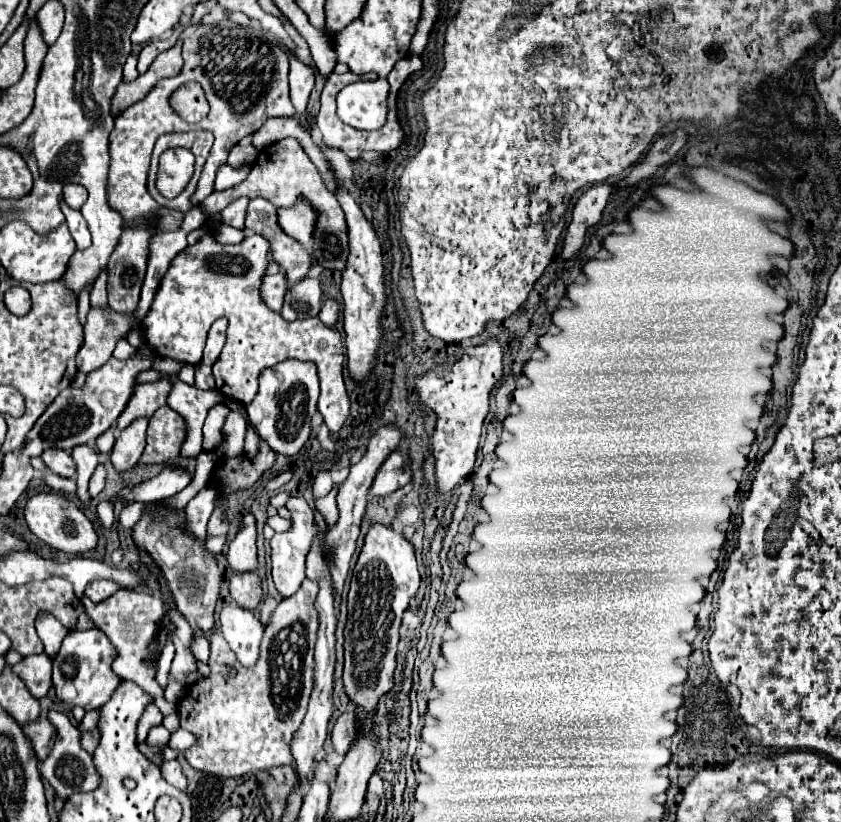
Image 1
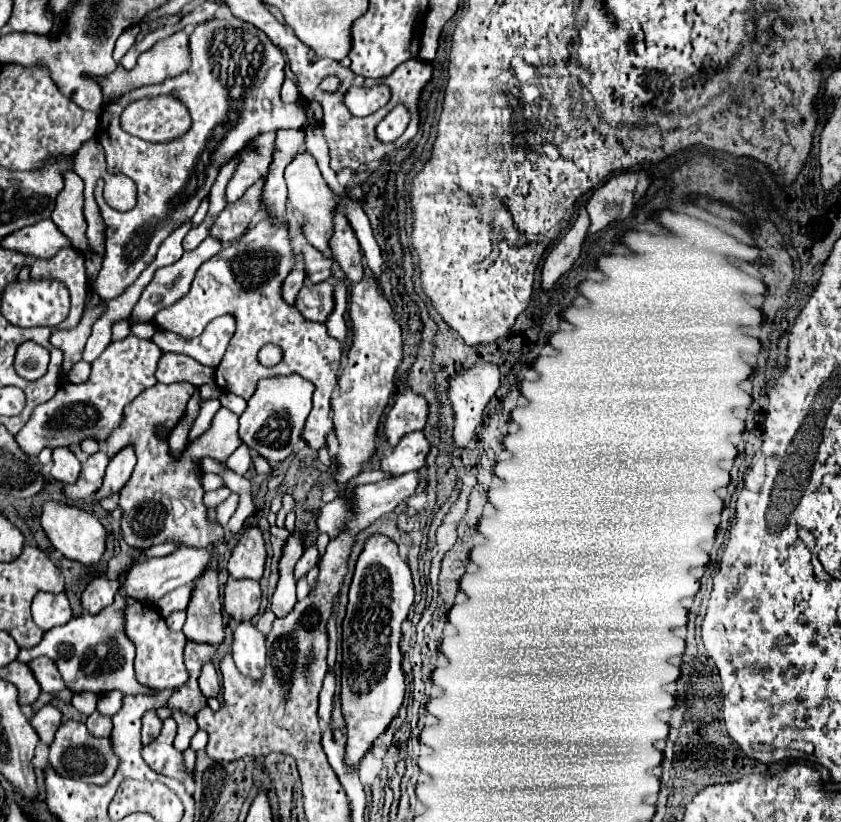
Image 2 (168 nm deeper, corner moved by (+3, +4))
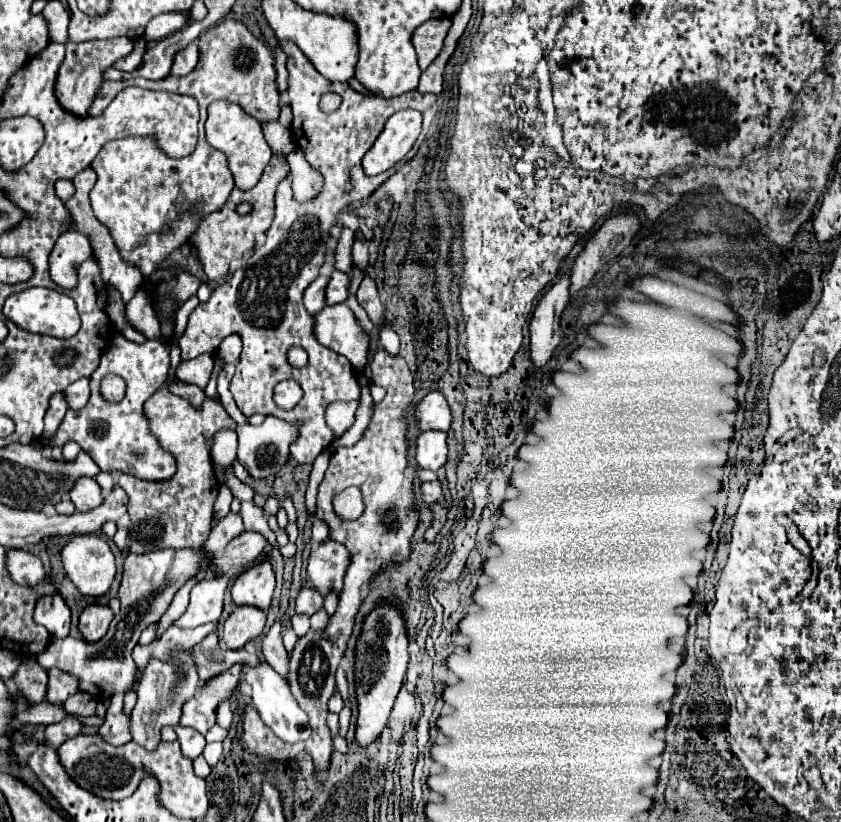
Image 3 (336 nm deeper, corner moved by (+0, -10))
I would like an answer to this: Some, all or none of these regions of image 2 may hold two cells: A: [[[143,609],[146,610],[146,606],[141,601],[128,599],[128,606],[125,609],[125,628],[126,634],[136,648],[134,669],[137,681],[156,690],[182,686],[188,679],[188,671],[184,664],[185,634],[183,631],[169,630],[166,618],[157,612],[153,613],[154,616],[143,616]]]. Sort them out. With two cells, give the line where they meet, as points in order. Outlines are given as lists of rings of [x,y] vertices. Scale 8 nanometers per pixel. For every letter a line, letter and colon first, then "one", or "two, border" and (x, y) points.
A: one

